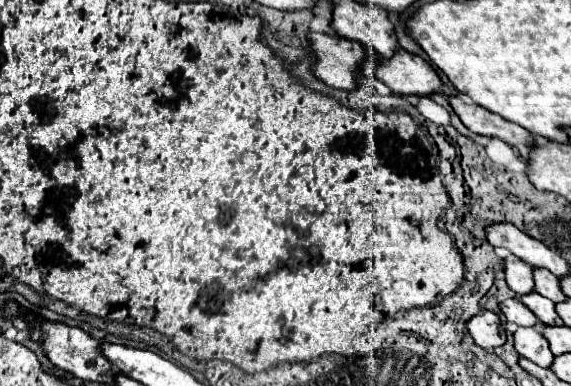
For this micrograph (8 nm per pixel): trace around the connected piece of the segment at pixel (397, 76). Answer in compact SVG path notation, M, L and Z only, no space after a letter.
M406 50L396 52L394 60L380 58L380 68L376 68L376 64L368 64L364 68L378 76L398 96L424 98L442 94L444 82L440 80L436 70L420 56L414 56Z

